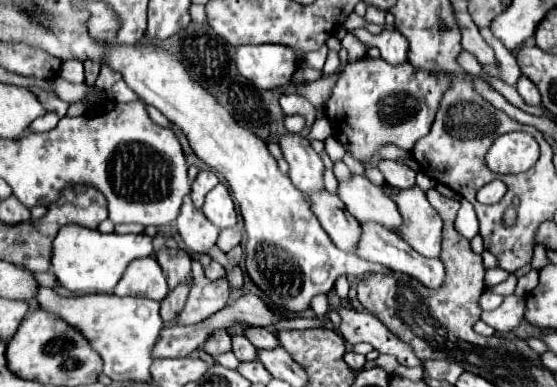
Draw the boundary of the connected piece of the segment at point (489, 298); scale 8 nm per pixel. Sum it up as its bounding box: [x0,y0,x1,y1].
[479,290,503,311]

